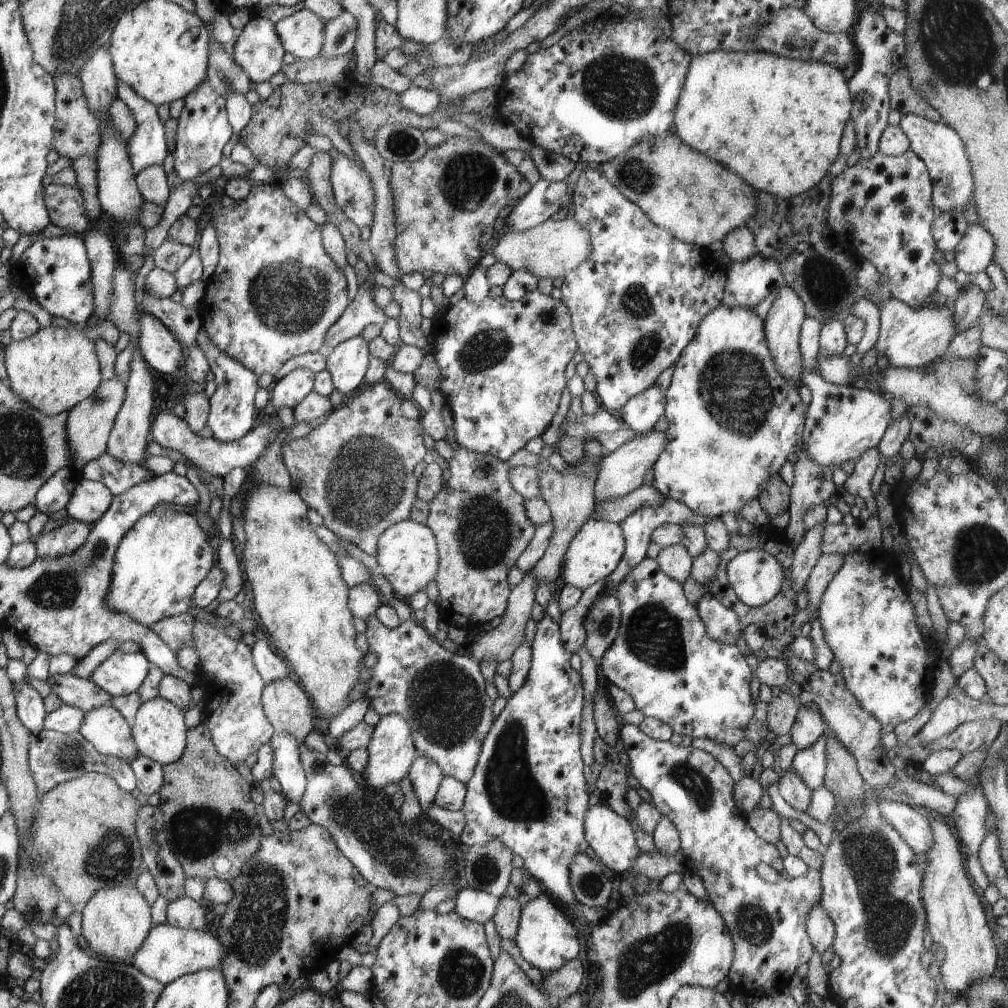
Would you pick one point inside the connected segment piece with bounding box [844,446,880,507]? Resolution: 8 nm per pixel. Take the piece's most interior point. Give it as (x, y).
(858, 484)

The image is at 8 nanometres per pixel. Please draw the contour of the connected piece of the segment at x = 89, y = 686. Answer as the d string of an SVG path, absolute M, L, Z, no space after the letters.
M72 673L50 675L47 678L51 692L58 695L64 705L88 712L104 706L113 697L94 681L81 679Z

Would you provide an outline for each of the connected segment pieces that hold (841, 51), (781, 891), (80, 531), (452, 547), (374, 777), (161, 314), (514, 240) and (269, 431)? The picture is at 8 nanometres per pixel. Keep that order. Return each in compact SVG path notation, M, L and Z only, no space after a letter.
M784 7L773 12L769 23L762 25L755 32L755 45L760 51L798 60L825 62L843 71L850 62L857 64L859 56L850 32L827 33L816 28L810 17L796 7Z
M625 724L622 728L619 728L620 732L620 743L622 758L627 760L629 772L638 780L642 788L646 788L652 796L652 803L658 807L658 810L663 815L666 815L672 824L678 829L679 837L681 840L681 851L683 852L684 867L691 873L698 874L700 876L703 885L705 886L708 894L708 900L714 905L714 908L722 915L724 919L727 931L730 933L734 943L734 956L733 963L728 972L728 978L732 990L735 990L738 986L746 985L751 983L752 979L759 974L772 974L772 978L788 978L792 976L796 969L803 964L806 964L810 957L815 953L815 948L812 946L810 937L807 933L806 919L809 910L819 902L823 888L821 887L821 872L816 867L810 867L810 870L803 876L797 879L783 876L782 881L769 883L765 881L758 873L758 864L770 863L777 859L779 854L775 850L775 847L771 843L764 842L749 826L746 820L746 816L741 814L741 810L736 806L733 799L733 786L735 781L730 776L730 773L726 770L726 767L721 764L718 760L714 759L711 754L707 752L696 750L692 745L685 747L684 745L674 745L671 741L661 741L658 739L650 738L638 725Z
M68 521L57 529L36 537L37 558L57 559L76 552L89 538L91 527L82 521Z
M458 447L453 452L450 464L450 479L443 484L439 493L429 504L426 526L437 540L439 552L436 584L439 590L437 606L440 619L449 626L479 631L496 616L502 616L507 607L511 591L507 574L516 564L517 558L534 536L536 525L526 514L525 498L516 492L509 479L509 464L492 455L472 452Z
M384 715L373 726L370 744L367 746L368 762L362 774L364 784L372 787L372 790L383 790L386 784L396 782L398 784L409 774L417 752L413 741L412 729L409 722L400 715Z
M148 292L144 294L143 299L144 312L151 314L153 317L157 317L158 320L162 321L162 324L165 324L167 328L170 329L170 332L174 332L178 336L182 346L184 346L184 364L186 360L186 354L189 350L197 344L197 334L202 329L202 320L199 312L195 309L186 309L180 303L175 303L171 299L163 299L154 297Z
M566 212L558 217L550 217L546 222L523 231L506 232L491 246L489 252L497 261L507 264L513 272L528 271L541 278L564 278L567 272L588 260L592 252L591 233L574 217L567 218Z
M162 411L156 417L150 429L150 439L158 442L164 449L178 450L186 456L194 466L202 473L208 473L215 477L226 476L228 472L236 467L249 470L251 466L263 455L268 445L278 439L283 439L286 430L280 425L272 423L259 425L258 428L243 436L240 440L225 443L211 438L202 438L190 430L189 424L184 419L177 418L172 412Z

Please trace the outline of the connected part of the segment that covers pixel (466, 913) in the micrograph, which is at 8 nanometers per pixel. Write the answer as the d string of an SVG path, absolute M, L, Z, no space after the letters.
M462 889L455 897L455 913L463 919L479 922L484 925L498 908L500 898L486 891Z

